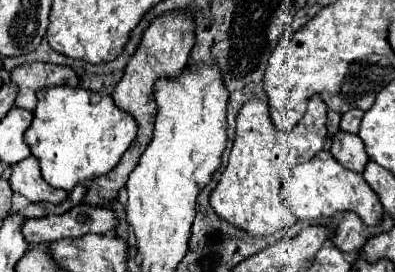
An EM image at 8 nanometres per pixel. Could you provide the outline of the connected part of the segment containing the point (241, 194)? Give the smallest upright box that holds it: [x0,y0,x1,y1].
[210,97,326,237]

